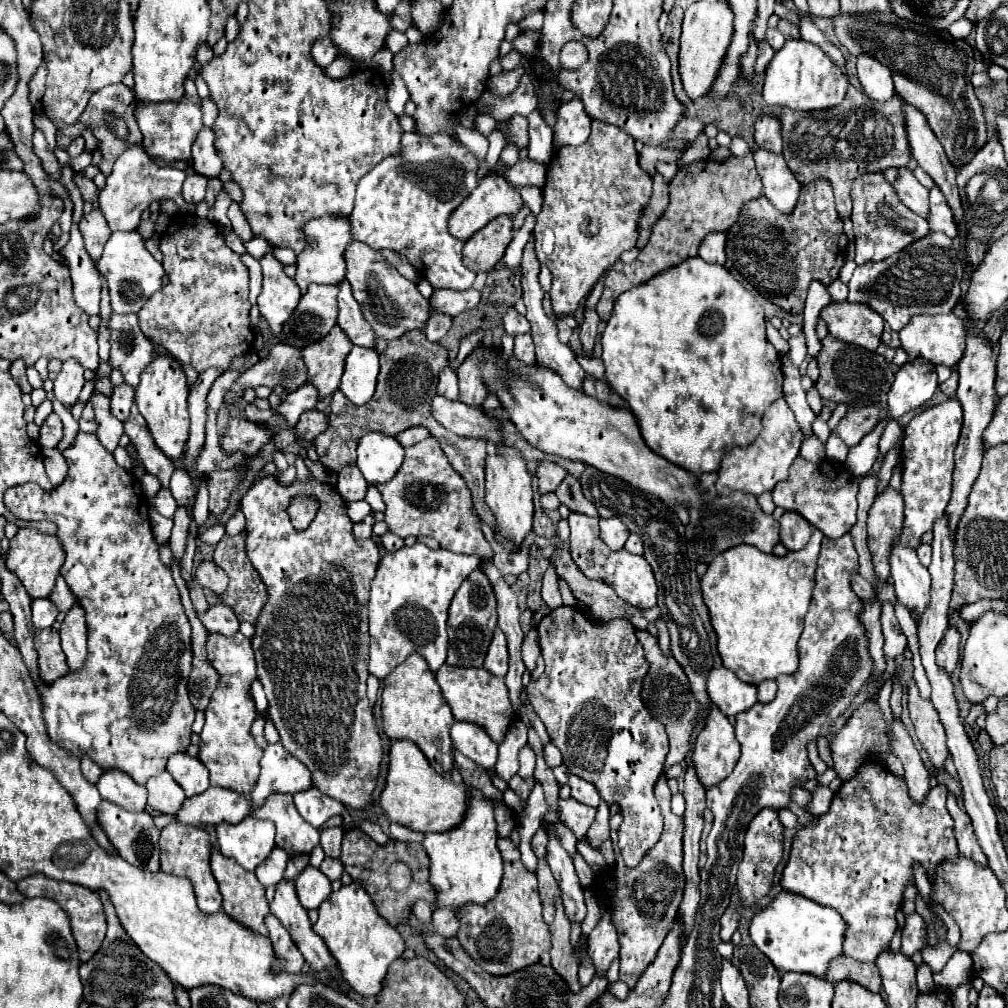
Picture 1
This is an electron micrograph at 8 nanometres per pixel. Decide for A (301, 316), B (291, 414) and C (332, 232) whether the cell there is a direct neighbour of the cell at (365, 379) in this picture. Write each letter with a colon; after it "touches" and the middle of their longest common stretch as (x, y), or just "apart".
A: apart
B: apart
C: apart

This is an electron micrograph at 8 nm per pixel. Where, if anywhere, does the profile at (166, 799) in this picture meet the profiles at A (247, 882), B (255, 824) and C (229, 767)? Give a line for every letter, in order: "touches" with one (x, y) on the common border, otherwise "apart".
A: apart
B: apart
C: apart

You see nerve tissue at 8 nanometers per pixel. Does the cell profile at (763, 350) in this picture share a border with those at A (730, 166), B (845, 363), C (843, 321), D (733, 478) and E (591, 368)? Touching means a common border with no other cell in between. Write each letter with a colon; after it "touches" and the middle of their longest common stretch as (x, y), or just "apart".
A: touches (646, 281)
B: apart
C: apart
D: touches (756, 436)
E: touches (603, 366)

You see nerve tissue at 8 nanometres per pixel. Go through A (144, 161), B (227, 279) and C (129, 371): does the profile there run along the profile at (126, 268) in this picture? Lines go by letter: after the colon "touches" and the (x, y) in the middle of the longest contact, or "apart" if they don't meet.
A: touches (124, 230)
B: touches (149, 299)
C: touches (124, 313)

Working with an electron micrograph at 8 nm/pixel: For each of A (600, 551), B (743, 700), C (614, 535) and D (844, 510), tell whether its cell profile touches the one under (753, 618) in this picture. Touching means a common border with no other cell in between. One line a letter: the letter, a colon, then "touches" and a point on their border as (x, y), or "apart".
A: apart
B: touches (738, 676)
C: apart
D: touches (819, 531)

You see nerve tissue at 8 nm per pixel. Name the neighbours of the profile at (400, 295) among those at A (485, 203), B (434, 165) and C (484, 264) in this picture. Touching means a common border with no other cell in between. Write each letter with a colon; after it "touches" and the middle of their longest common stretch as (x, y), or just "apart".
A: apart
B: touches (367, 245)
C: apart

